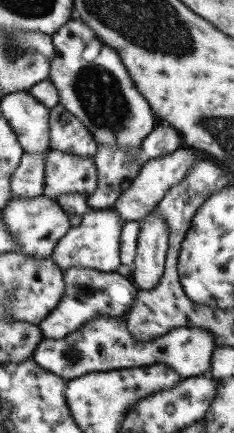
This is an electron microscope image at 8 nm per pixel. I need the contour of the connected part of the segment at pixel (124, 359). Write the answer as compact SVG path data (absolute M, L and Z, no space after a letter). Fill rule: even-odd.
M125 315L119 317L95 317L62 339L43 338L33 351L32 360L65 380L95 372L133 367L167 364L170 370L183 378L212 377L212 354L215 350L213 333L203 327L174 328L157 339L139 342L129 333Z

